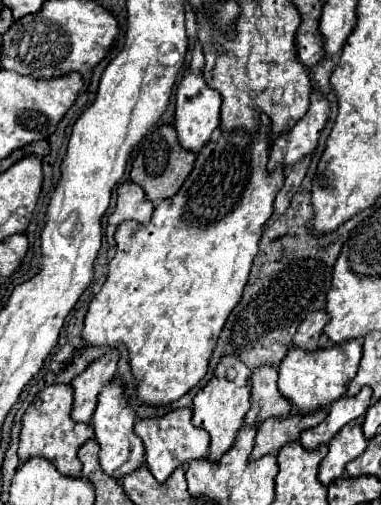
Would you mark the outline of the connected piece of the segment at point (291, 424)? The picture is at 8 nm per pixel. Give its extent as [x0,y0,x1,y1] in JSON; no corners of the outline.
[249,409,327,461]

